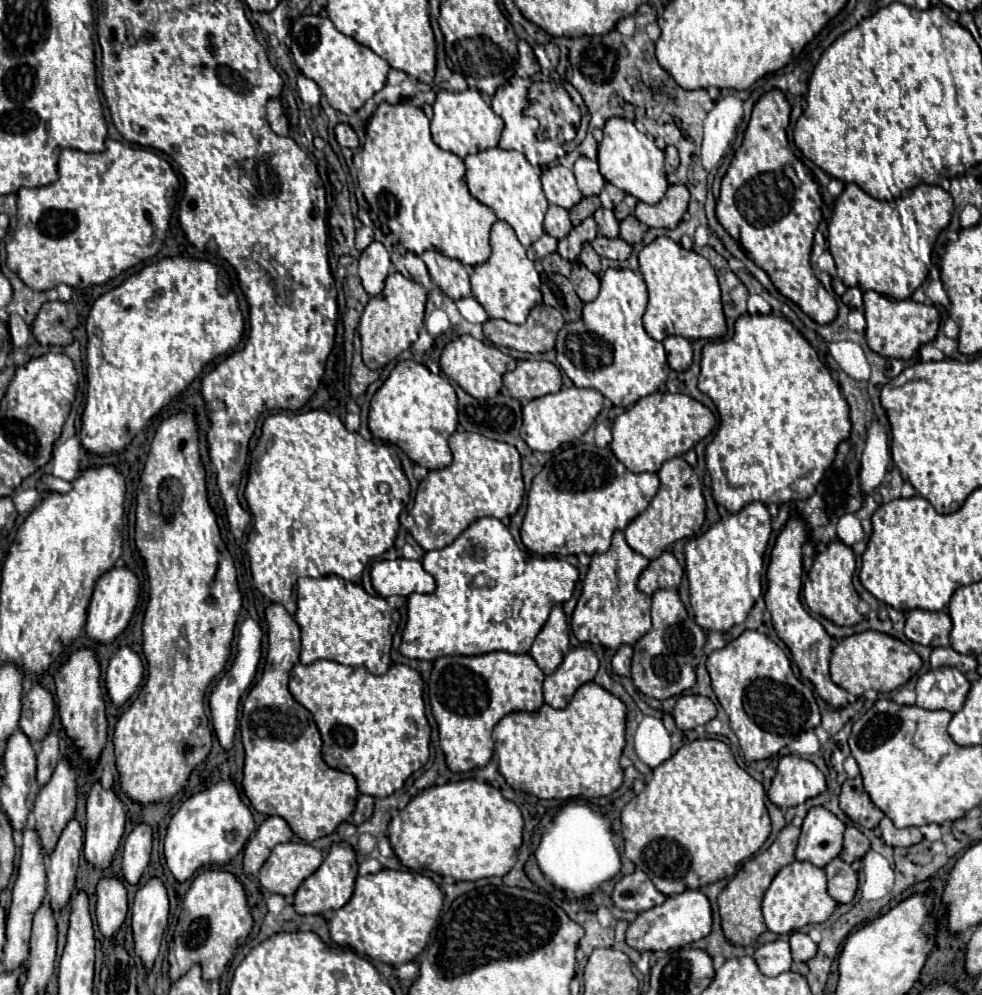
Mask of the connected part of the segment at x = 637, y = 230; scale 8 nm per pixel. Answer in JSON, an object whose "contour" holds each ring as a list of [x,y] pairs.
{"contour":[[[626,217],[622,223],[620,223],[620,237],[628,243],[628,245],[634,245],[634,243],[640,243],[642,241],[642,235],[644,235],[644,229],[640,225],[640,221],[636,217]]]}

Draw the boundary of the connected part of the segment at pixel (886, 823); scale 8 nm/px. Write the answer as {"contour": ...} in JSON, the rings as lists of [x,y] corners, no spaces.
{"contour":[[[884,817],[880,821],[880,831],[882,831],[882,839],[890,847],[912,847],[922,841],[922,833],[918,831],[918,827],[898,829],[898,827],[894,827],[894,823],[888,817]]]}

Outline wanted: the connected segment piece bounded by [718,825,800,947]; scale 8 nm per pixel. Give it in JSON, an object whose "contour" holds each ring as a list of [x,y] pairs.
{"contour":[[[786,825],[778,839],[764,851],[758,853],[754,859],[748,859],[742,869],[730,879],[730,883],[724,887],[724,891],[718,895],[718,911],[720,911],[720,925],[724,931],[724,937],[732,943],[732,945],[740,945],[740,947],[750,947],[760,933],[766,931],[766,923],[762,917],[762,897],[766,893],[766,889],[770,887],[774,875],[790,865],[794,861],[794,851],[798,845],[798,837],[800,837],[800,829],[794,825]]]}

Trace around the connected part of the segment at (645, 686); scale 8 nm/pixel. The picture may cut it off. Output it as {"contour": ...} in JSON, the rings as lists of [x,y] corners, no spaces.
{"contour":[[[676,589],[656,591],[652,595],[652,625],[652,631],[634,645],[632,681],[644,695],[668,699],[684,693],[696,683],[692,661],[704,647],[706,633],[694,623],[694,619],[688,617]]]}

